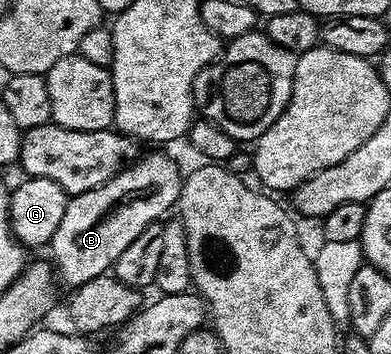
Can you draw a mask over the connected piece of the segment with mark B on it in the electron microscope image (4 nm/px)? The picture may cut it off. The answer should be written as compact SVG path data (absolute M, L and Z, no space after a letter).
M166 152L145 154L129 166L123 166L104 185L73 195L67 201L60 228L56 228L48 243L48 251L57 277L61 281L63 278L70 288L83 286L88 280L107 273L120 252L124 252L144 228L165 219L165 214L177 207L183 171Z

